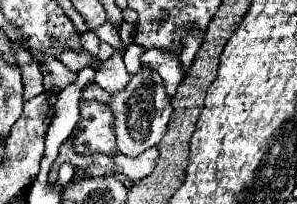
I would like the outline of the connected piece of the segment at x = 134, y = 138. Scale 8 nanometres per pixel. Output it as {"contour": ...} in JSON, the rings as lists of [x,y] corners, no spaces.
{"contour":[[[141,66],[137,74],[131,74],[131,80],[123,90],[109,94],[107,108],[113,112],[115,142],[125,156],[137,156],[143,150],[159,144],[173,112],[171,98],[163,86],[163,80],[149,66]]]}

